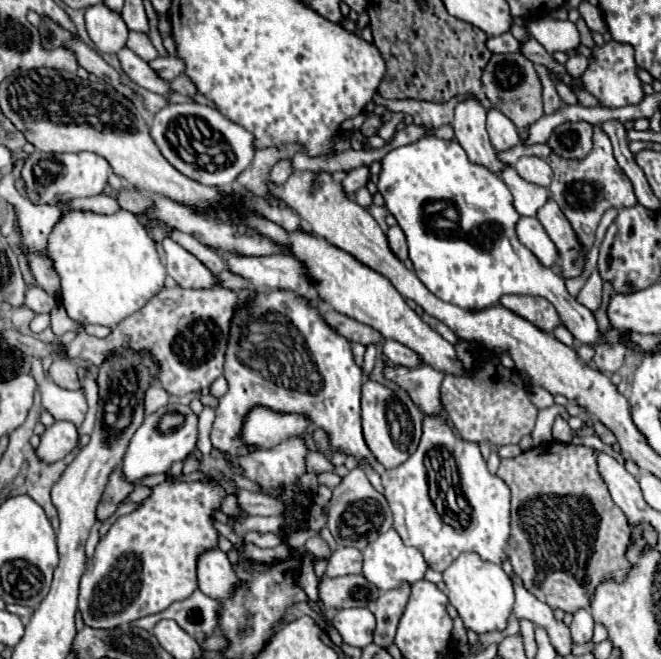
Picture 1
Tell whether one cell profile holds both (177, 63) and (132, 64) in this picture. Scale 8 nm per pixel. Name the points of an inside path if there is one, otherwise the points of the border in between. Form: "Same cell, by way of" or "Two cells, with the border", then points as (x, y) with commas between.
Two cells, with the border (149, 62), (150, 67), (162, 79), (170, 82)

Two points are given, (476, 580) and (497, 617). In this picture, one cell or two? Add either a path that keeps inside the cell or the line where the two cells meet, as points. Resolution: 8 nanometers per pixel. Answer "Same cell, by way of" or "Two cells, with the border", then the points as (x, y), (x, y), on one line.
Same cell, by way of (494, 607)

